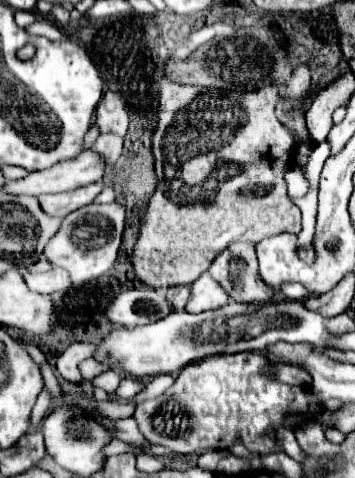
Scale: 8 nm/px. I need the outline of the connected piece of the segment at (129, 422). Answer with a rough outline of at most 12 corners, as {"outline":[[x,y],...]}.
{"outline":[[133,417],[115,419],[113,437],[147,447]]}

